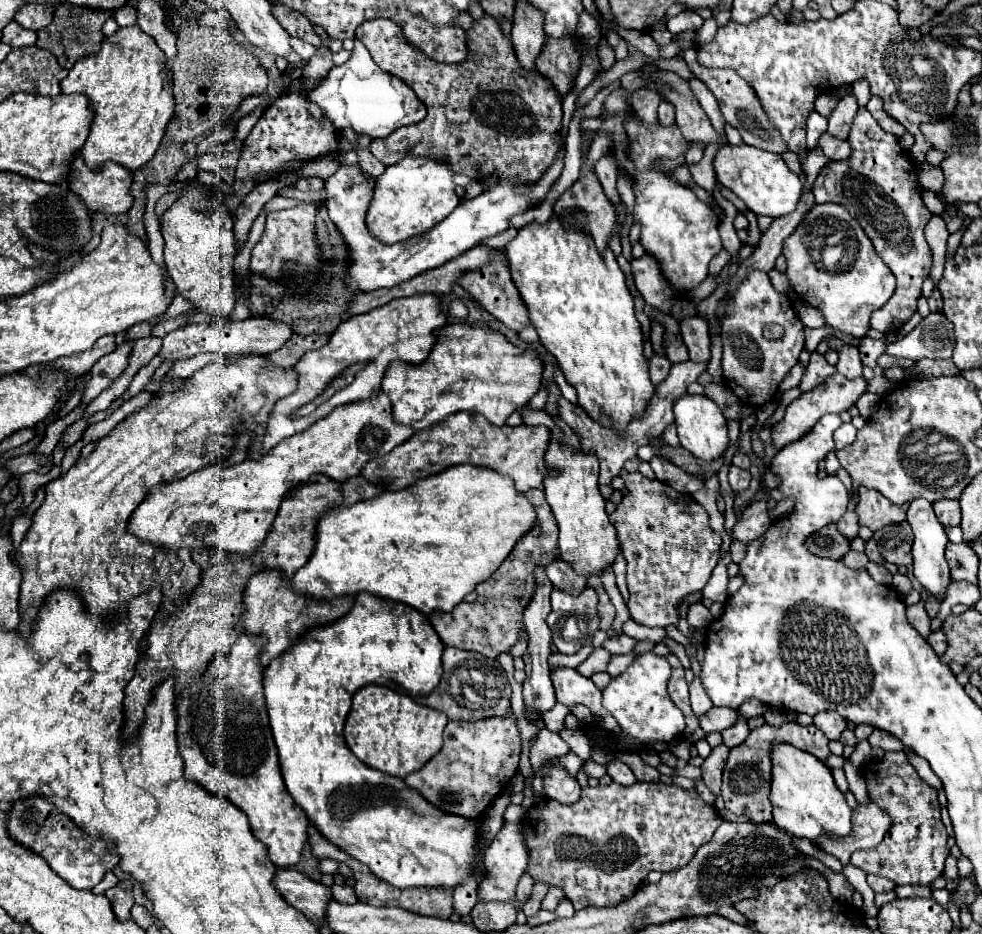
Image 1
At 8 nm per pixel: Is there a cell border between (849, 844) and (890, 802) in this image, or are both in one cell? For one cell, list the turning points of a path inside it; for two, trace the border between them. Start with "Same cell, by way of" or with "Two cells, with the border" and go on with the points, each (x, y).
Two cells, with the border (888, 833), (889, 828), (891, 828), (892, 826), (892, 817), (890, 817), (884, 810), (881, 810), (880, 806), (877, 806), (874, 802), (869, 801)

